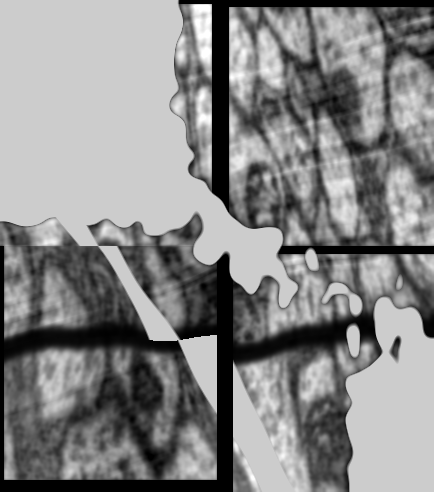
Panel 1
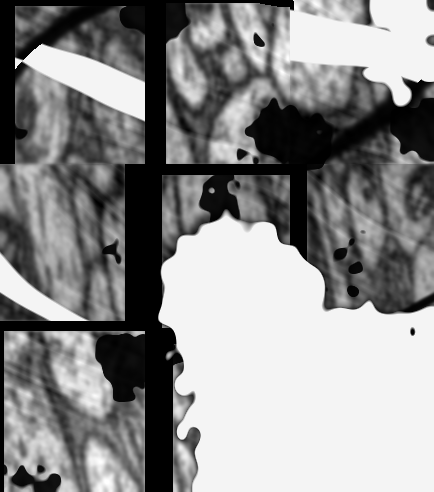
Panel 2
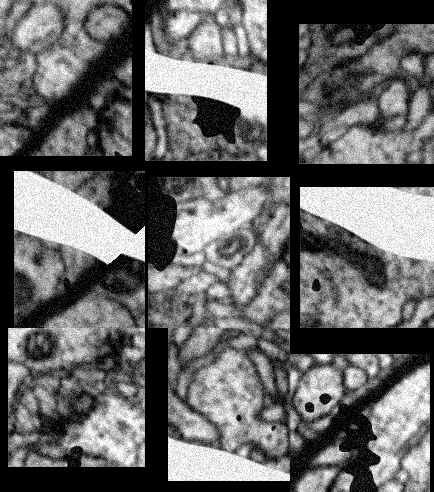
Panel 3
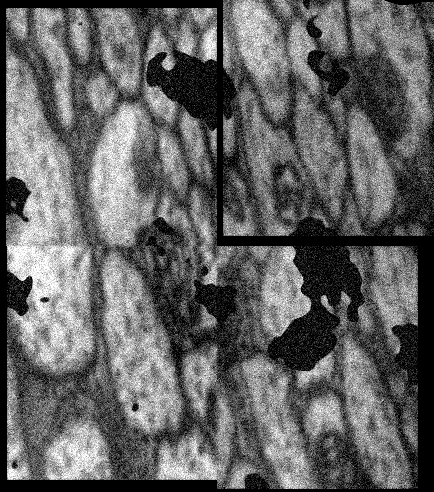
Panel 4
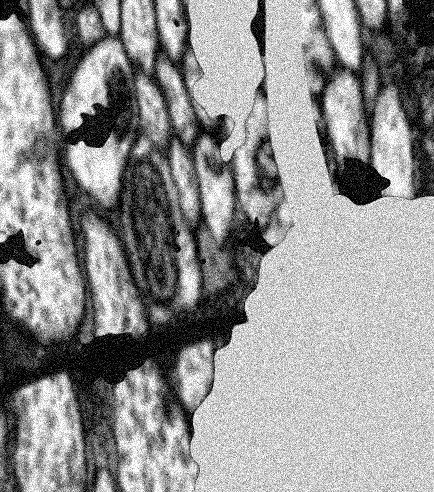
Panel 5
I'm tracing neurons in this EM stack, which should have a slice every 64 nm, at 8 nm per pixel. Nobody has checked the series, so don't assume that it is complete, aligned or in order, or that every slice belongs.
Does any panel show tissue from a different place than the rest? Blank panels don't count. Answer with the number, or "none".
3

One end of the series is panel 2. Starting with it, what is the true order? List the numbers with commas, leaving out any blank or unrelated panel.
2, 5, 4, 1

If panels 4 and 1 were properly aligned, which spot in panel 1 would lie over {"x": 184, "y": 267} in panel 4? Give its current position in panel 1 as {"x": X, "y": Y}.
{"x": 119, "y": 294}

